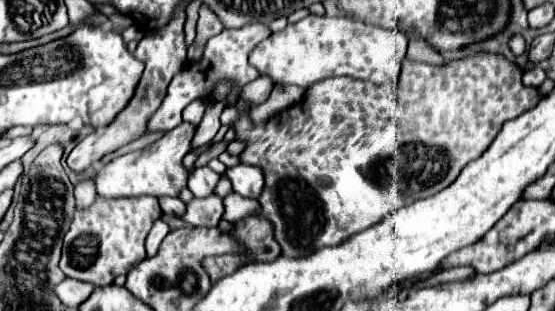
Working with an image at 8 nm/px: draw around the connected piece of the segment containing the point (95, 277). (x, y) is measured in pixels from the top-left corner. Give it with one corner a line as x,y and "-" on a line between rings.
127,197
127,199
95,199
87,211
75,211
71,229
63,239
63,255
59,261
61,271
77,281
87,281
95,287
111,285
117,275
129,271
141,263
145,253
145,237
155,219
159,219
161,207
157,197

